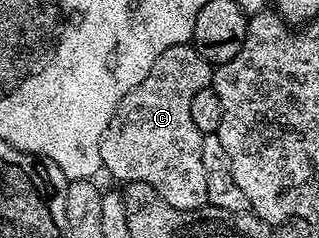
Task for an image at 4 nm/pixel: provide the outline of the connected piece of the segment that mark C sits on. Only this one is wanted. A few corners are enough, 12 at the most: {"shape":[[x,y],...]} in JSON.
{"shape":[[165,49],[119,103],[104,172],[171,207],[209,205],[191,99],[213,69]]}

